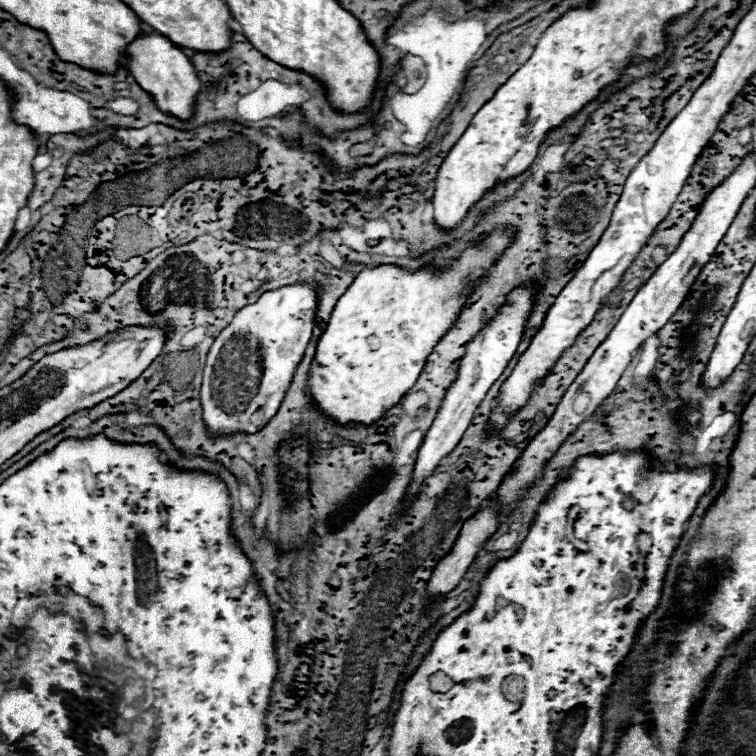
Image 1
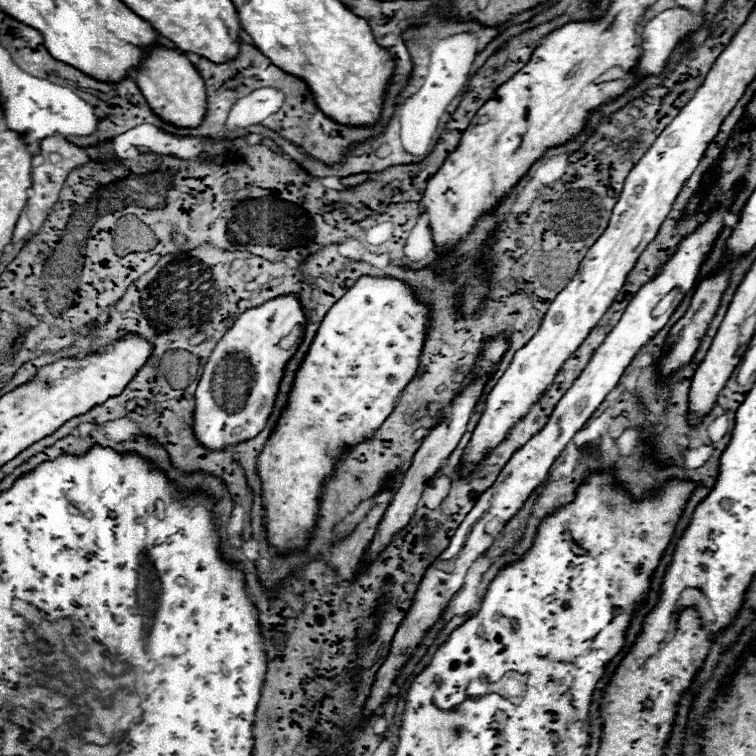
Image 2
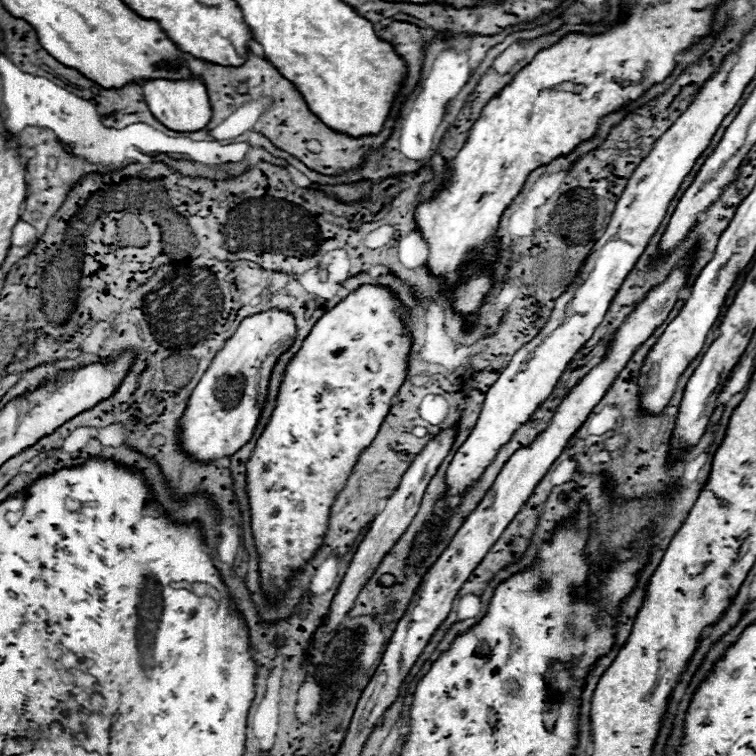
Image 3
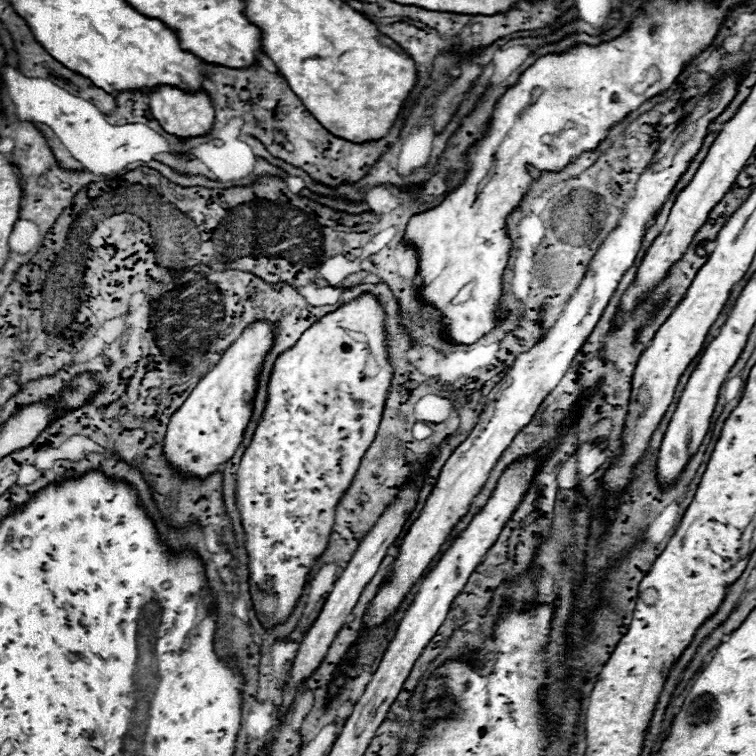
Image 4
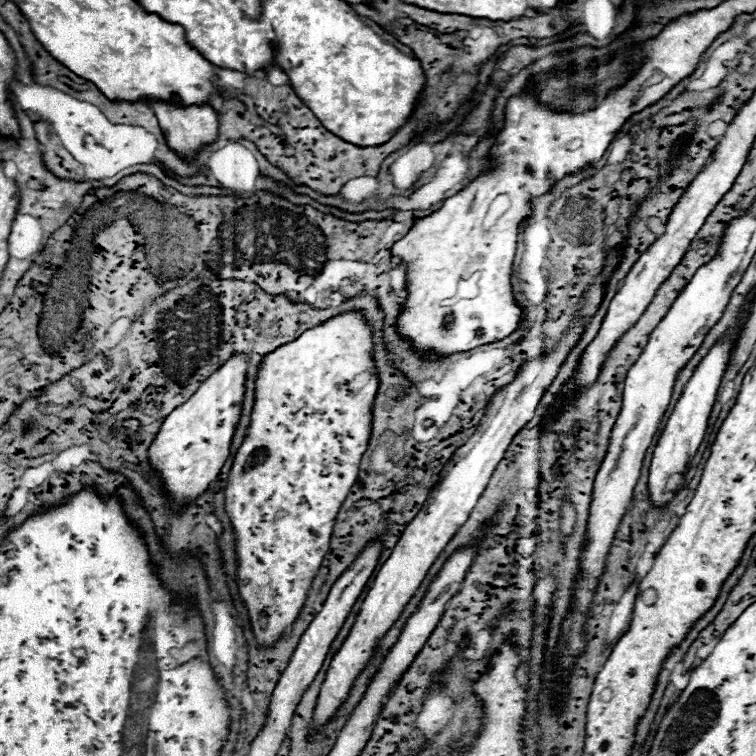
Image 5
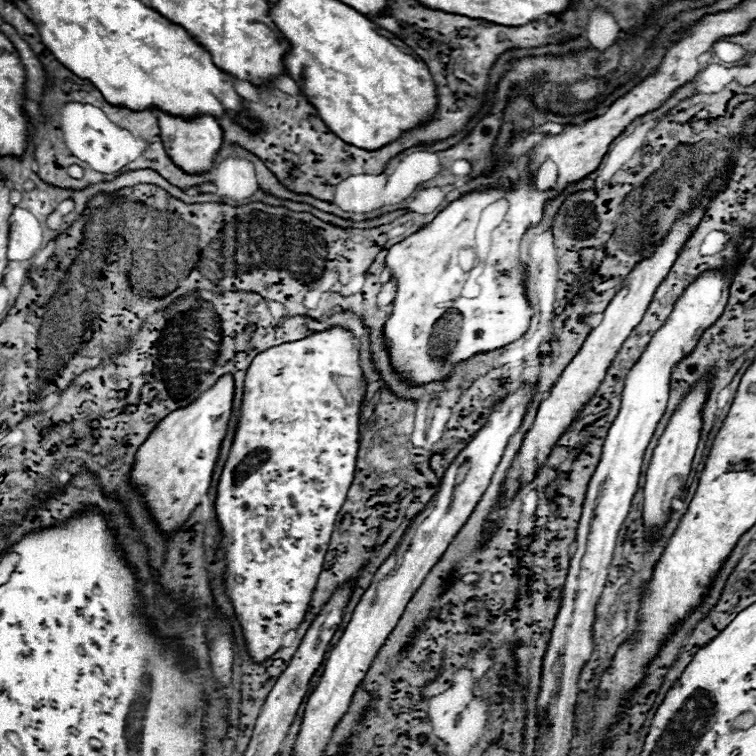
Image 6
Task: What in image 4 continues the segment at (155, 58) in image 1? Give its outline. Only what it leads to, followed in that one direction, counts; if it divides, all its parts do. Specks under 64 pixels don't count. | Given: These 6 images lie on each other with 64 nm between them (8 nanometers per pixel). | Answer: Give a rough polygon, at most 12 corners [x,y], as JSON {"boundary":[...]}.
{"boundary":[[164,86],[148,92],[160,126],[180,140],[214,126],[204,92]]}

